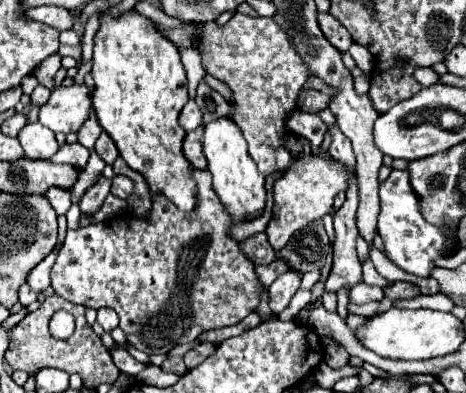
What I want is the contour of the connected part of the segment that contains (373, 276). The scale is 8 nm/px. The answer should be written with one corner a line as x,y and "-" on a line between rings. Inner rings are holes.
372,260
364,262
362,266
363,270
363,282
373,286
379,286
381,288
387,287
391,284
388,280
383,278
375,269

